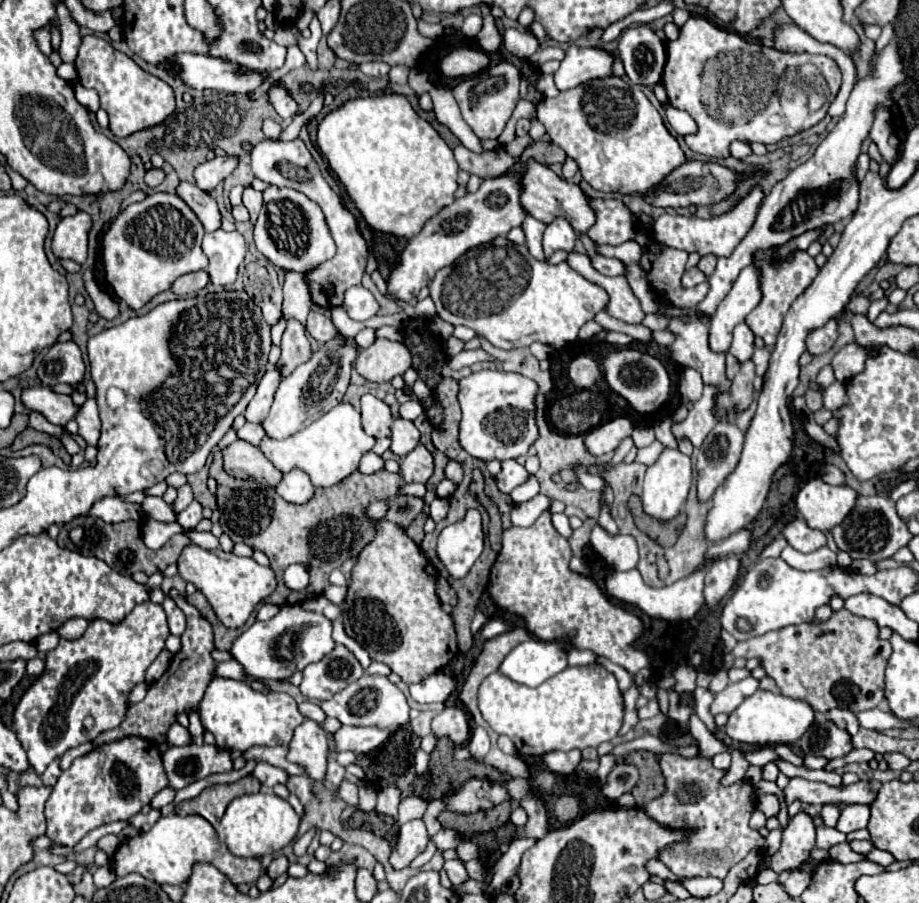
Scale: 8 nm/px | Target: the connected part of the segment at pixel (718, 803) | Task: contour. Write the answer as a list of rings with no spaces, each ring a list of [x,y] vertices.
[[[661,753],[659,757],[659,765],[665,777],[665,791],[659,799],[653,799],[645,805],[641,805],[641,809],[657,823],[671,827],[671,829],[687,829],[693,835],[689,835],[683,843],[675,843],[675,845],[667,845],[667,849],[659,851],[659,861],[663,861],[675,875],[687,875],[687,877],[719,877],[723,879],[729,869],[733,865],[737,865],[751,849],[761,849],[765,839],[761,837],[759,831],[753,831],[749,827],[749,819],[751,813],[755,811],[755,791],[753,785],[747,781],[737,781],[733,785],[721,785],[721,777],[727,773],[725,769],[715,769],[709,757],[681,757],[681,755],[673,755],[673,753]]]

